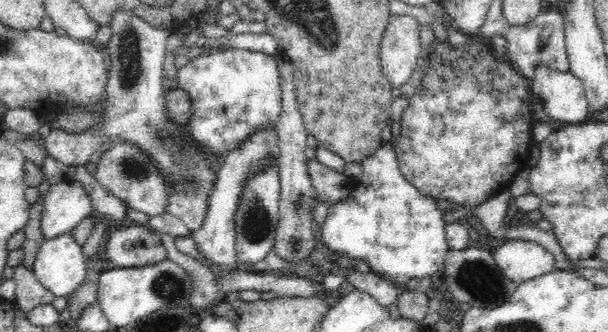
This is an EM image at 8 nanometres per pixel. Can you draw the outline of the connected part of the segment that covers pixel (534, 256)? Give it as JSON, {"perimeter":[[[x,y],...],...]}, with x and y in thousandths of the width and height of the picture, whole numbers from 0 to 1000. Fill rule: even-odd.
{"perimeter":[[[827,723],[811,765],[819,807],[844,849],[859,855],[914,810],[911,774],[888,732]]]}

